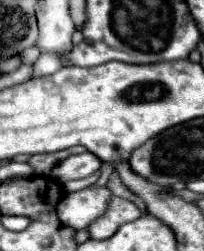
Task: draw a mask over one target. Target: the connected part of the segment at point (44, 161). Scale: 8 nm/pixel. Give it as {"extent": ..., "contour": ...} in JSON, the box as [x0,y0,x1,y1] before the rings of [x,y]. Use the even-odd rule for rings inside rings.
{"extent":[28,147,86,177],"contour":[[[72,147],[72,149],[66,149],[66,151],[58,151],[58,153],[44,153],[44,155],[32,155],[28,159],[28,165],[34,169],[34,175],[42,175],[42,177],[48,177],[52,167],[70,157],[70,155],[76,155],[76,153],[84,153],[86,149],[84,147]]]}

